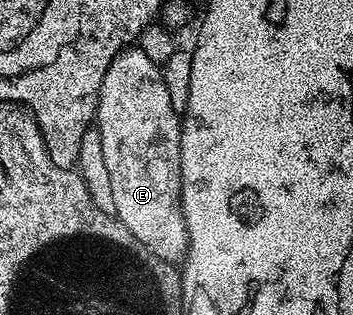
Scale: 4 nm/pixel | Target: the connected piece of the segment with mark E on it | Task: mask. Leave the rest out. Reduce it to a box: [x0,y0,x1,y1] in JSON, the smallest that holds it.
[94,46,188,265]

